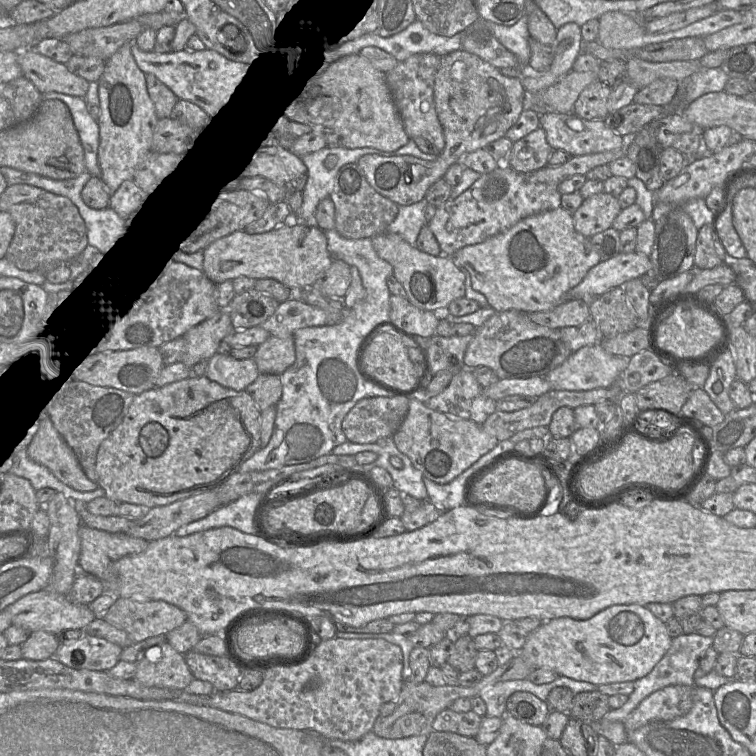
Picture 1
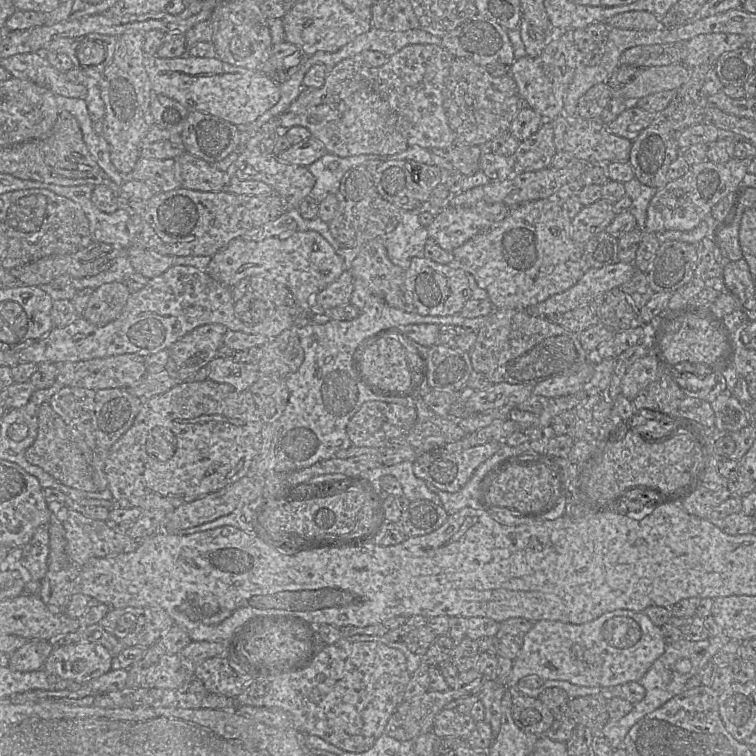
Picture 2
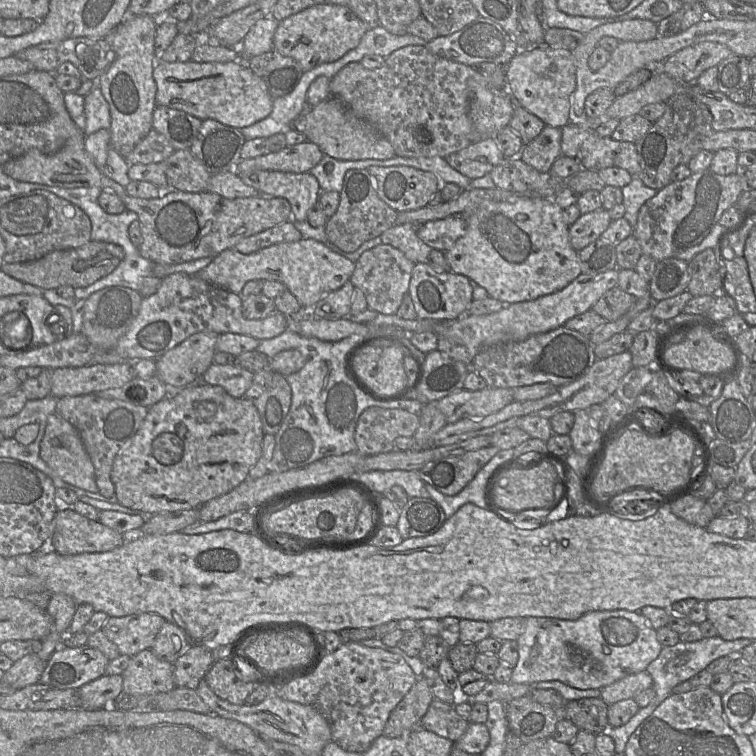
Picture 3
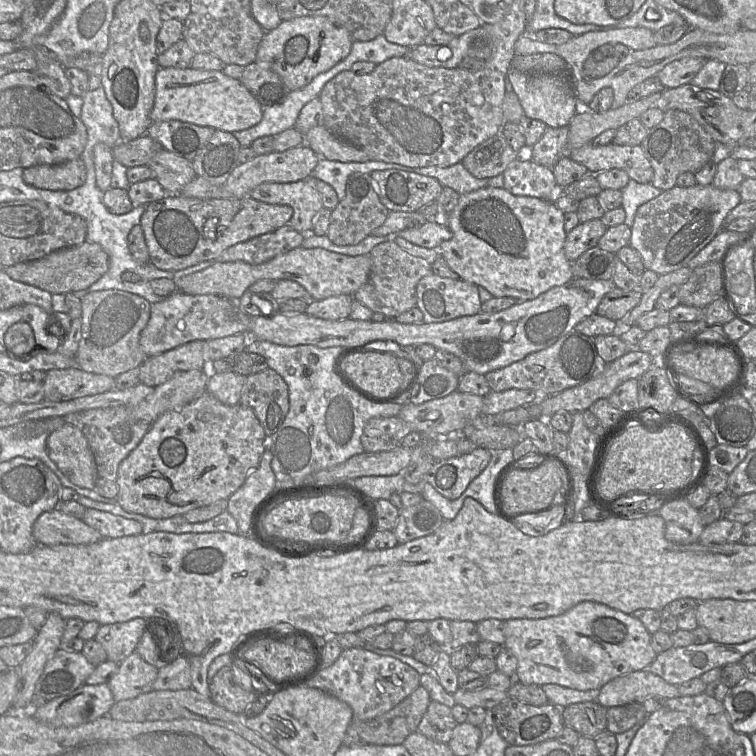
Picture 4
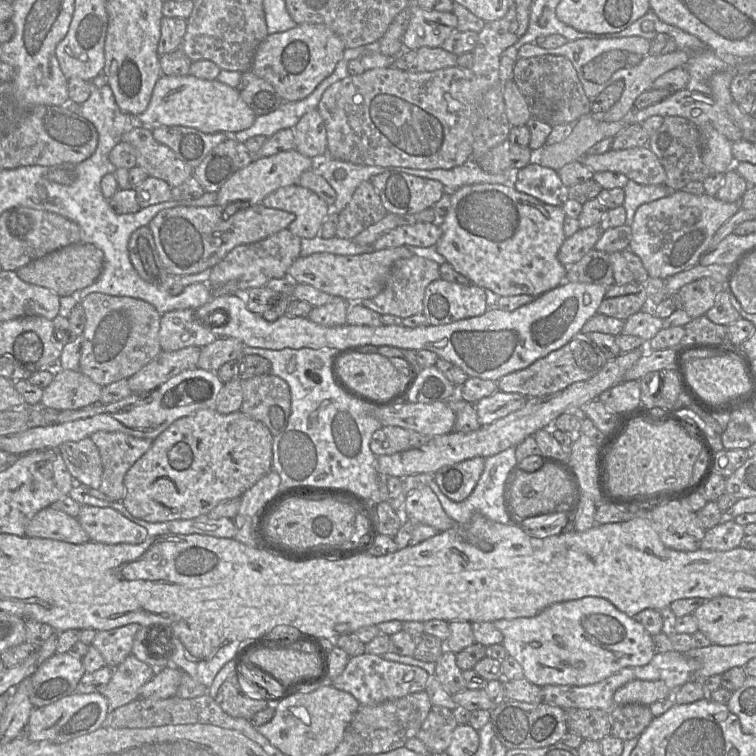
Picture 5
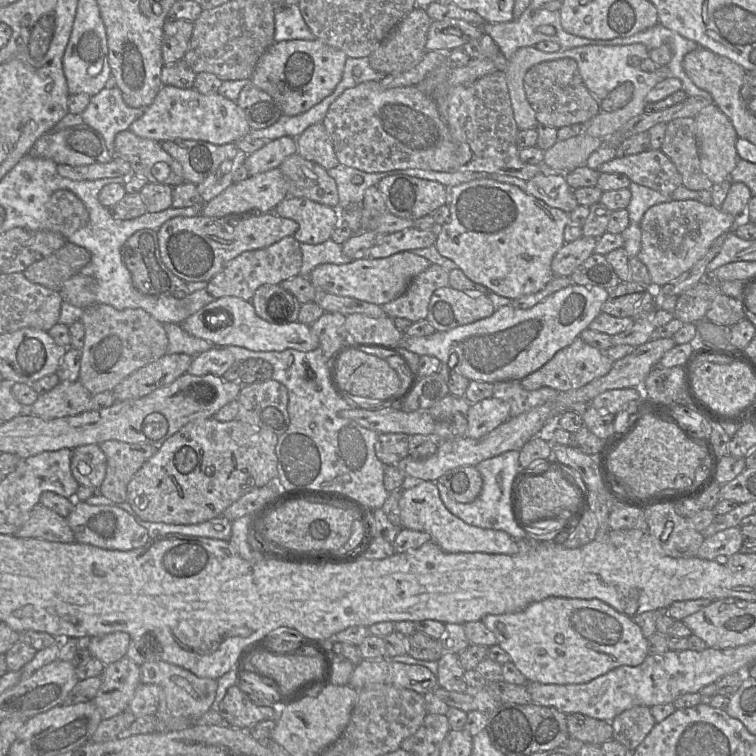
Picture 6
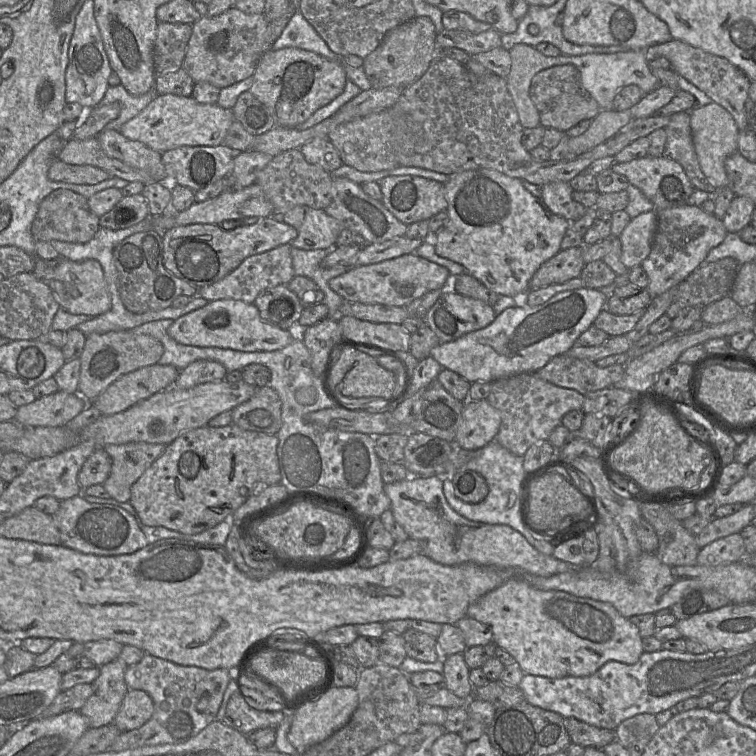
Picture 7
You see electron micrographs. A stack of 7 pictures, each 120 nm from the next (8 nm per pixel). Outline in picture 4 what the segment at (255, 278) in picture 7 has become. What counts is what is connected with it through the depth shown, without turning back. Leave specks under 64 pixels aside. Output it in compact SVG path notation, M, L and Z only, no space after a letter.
M286 224L273 232L231 246L214 260L258 265L302 246L304 238L305 235Z

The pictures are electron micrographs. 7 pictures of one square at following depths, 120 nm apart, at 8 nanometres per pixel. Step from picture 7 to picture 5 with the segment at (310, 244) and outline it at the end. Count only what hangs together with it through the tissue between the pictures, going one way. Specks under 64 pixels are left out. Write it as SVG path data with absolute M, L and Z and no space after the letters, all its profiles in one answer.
M298 184L279 188L266 196L261 204L293 213L295 220L288 228L301 239L319 236L321 226L329 214L329 206L323 199Z

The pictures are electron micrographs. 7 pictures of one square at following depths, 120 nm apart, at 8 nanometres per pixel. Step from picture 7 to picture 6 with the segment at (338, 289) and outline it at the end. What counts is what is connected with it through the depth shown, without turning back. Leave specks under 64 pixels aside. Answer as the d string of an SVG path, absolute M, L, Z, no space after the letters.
M402 251L386 258L364 257L346 264L321 264L312 270L309 280L316 290L381 306L400 297L412 279L431 264L429 260L412 251Z

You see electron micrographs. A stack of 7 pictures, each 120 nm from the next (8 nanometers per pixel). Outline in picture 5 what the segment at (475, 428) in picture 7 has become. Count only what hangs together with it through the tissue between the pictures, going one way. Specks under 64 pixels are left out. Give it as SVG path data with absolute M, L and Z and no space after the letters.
M497 390L493 395L484 397L475 403L479 423L481 426L489 425L522 408L526 400L527 397L519 393Z

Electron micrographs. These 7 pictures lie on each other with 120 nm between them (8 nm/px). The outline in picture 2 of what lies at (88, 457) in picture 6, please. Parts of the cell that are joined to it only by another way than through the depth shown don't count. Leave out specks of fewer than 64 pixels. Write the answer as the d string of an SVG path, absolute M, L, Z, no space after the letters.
M44 405L39 411L37 436L26 452L26 459L32 466L43 470L69 489L86 493L96 492L96 487L88 476L83 455L49 405Z

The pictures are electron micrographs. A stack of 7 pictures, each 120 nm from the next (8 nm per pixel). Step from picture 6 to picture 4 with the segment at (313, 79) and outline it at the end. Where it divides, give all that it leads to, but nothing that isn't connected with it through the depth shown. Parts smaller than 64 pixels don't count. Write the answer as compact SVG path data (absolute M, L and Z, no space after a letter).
M324 16L282 20L277 28L265 33L257 50L256 62L278 74L291 92L305 87L317 75L343 60L350 53L353 41L347 29Z

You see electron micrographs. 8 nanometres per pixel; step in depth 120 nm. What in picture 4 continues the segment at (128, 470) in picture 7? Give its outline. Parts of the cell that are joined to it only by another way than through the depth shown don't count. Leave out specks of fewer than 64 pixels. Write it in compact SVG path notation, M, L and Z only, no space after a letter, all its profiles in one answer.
M126 407L95 408L67 414L62 417L65 423L71 424L84 434L93 453L97 478L94 490L105 498L116 498L117 470L120 463L137 447L151 424L132 420Z

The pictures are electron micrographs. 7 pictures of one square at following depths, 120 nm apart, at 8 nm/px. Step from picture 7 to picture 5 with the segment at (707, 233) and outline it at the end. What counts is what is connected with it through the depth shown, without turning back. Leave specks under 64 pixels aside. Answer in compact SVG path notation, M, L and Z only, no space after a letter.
M684 190L674 191L637 208L629 249L641 259L650 277L664 280L697 265L717 230L740 208L740 201L723 202L706 193L694 195Z

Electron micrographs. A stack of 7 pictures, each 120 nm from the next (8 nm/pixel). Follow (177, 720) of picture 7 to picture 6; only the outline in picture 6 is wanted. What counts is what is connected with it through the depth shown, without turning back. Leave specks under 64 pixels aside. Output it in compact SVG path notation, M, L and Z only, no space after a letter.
M161 659L145 662L140 665L140 671L141 684L155 684L161 689L159 704L154 714L157 719L155 732L170 732L167 727L171 719L196 720L211 708L215 699L217 680L197 677L190 671Z

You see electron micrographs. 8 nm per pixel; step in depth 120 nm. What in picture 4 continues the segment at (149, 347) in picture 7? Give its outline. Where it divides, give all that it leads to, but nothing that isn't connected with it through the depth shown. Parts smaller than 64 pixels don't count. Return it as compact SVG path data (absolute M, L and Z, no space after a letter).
M120 290L88 293L81 299L81 339L75 365L86 372L112 378L139 368L147 359L139 339L150 318L151 304L143 297Z

